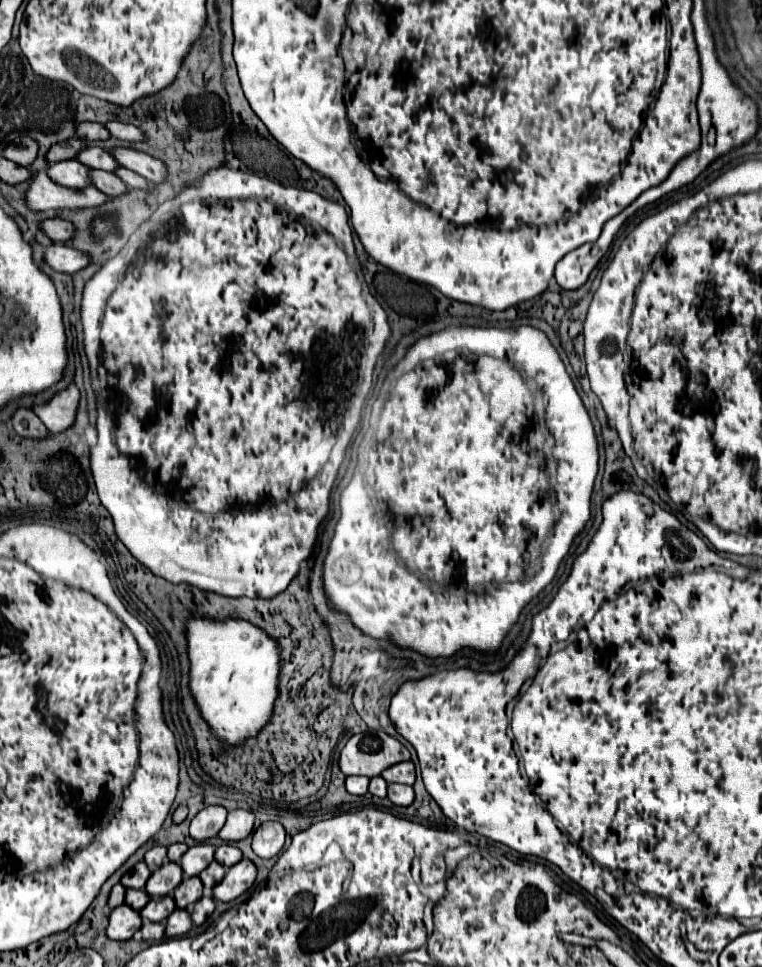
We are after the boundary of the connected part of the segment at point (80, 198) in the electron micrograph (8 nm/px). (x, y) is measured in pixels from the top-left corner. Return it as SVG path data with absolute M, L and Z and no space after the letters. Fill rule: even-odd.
M37 172L25 192L25 206L33 212L45 212L49 208L93 208L101 206L105 200L107 196L91 186L81 190L65 188L51 182L45 172Z

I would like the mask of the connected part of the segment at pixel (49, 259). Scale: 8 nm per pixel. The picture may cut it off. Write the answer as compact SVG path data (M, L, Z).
M59 244L49 246L43 254L43 260L49 268L53 268L57 272L65 272L65 274L73 274L89 264L87 254L81 254L77 250L71 250L71 248L59 246Z

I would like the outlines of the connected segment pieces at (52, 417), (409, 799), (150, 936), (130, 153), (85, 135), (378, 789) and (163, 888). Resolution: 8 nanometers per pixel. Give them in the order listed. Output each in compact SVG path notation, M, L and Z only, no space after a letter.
M69 384L65 390L53 394L53 398L41 406L33 406L33 412L51 432L63 432L73 424L79 404L79 390L75 384Z
M389 784L389 800L395 806L411 806L413 804L413 788L405 784Z
M143 922L143 926L141 926L141 936L143 936L143 940L155 940L155 942L159 942L161 938L163 938L163 930L165 930L165 924L161 924L161 922Z
M113 148L109 152L113 152L113 156L117 156L117 162L121 166L141 174L143 178L157 182L157 184L161 180L165 180L165 164L161 164L161 160L157 160L145 152L133 150L133 148Z
M81 122L77 124L77 138L85 142L99 142L107 140L109 132L99 122Z
M381 776L373 778L373 780L371 780L371 784L369 784L369 792L371 792L373 796L385 798L385 796L387 796L387 782L385 782Z
M165 862L149 876L145 892L149 896L167 896L181 884L181 880L183 880L181 866L175 862Z

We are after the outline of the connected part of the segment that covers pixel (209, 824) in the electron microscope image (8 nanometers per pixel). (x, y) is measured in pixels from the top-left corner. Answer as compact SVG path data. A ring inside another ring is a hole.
M207 806L191 820L189 834L193 836L193 840L201 844L217 836L219 828L225 824L225 818L227 818L227 810L223 806Z

